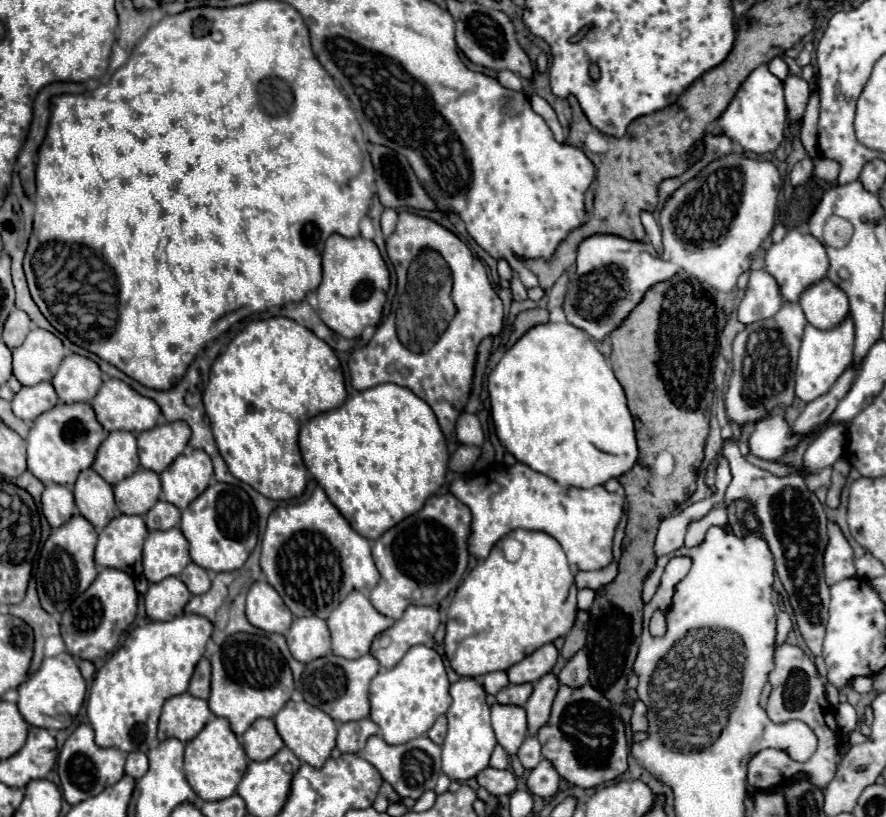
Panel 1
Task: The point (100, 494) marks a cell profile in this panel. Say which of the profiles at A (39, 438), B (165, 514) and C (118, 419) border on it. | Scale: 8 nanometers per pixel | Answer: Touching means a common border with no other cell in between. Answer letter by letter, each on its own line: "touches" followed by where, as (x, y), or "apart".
A: touches (79, 473)
B: apart
C: apart

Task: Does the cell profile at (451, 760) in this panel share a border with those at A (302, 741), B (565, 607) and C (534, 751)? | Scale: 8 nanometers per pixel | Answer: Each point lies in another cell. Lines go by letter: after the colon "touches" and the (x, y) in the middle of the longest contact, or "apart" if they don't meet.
A: apart
B: touches (472, 676)
C: apart

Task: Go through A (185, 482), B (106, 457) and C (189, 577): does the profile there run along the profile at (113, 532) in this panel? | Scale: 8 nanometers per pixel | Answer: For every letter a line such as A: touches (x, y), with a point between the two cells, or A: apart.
A: apart
B: apart
C: apart

